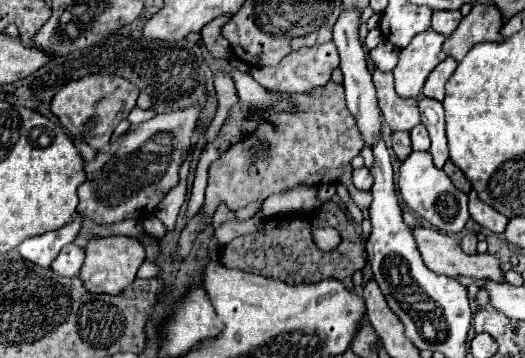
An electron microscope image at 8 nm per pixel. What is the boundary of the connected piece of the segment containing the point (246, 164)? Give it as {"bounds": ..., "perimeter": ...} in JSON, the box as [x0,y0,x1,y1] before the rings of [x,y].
{"bounds":[205,82,371,216],"perimeter":[[[329,82],[313,94],[291,94],[291,98],[299,106],[299,112],[279,114],[255,110],[253,118],[261,122],[259,128],[211,164],[205,190],[205,216],[211,216],[221,202],[231,210],[239,210],[253,200],[265,200],[295,184],[317,186],[341,182],[349,188],[351,198],[361,210],[369,208],[371,194],[359,192],[351,184],[351,160],[359,156],[363,136],[359,136],[355,118],[347,110],[343,86]]]}

